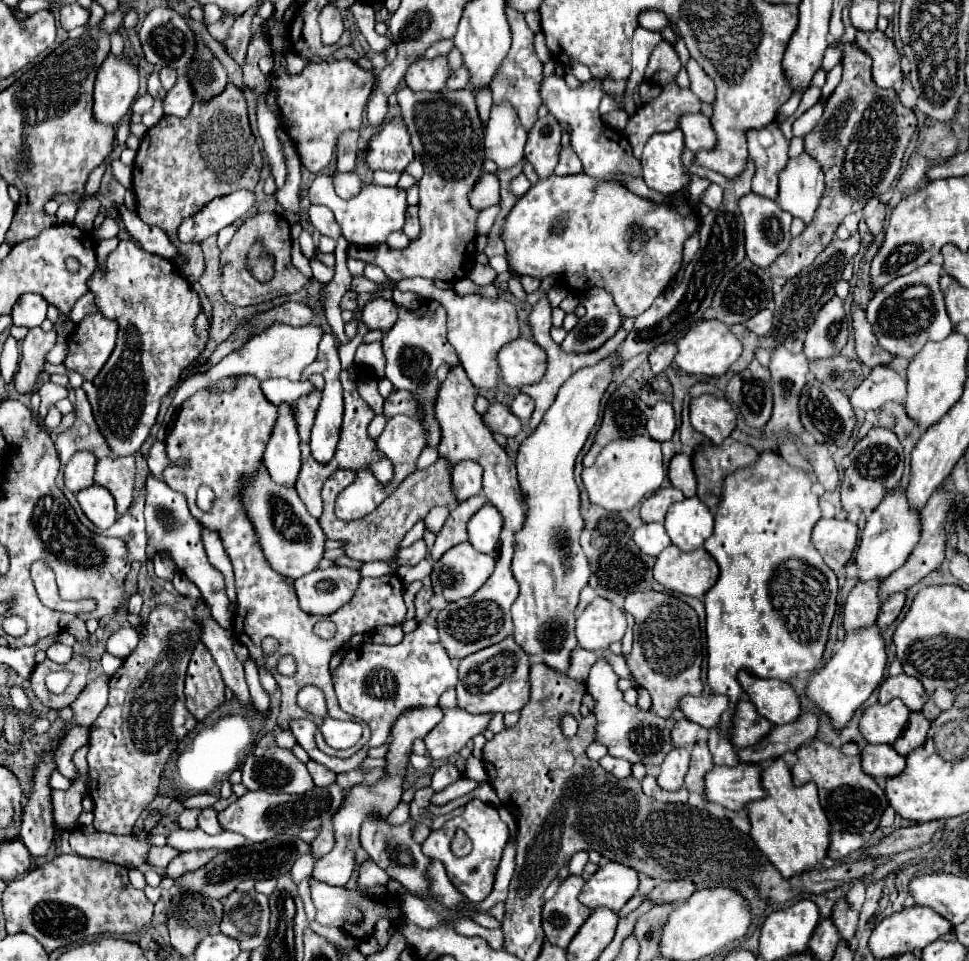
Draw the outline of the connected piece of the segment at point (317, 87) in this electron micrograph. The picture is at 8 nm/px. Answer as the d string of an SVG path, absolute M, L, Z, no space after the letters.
M276 56L276 64L270 74L272 90L278 92L282 128L296 144L302 166L318 174L328 166L334 154L336 136L348 128L362 126L364 108L372 92L372 74L356 62L336 62L334 66L308 64L298 76L288 76L284 66L284 56Z

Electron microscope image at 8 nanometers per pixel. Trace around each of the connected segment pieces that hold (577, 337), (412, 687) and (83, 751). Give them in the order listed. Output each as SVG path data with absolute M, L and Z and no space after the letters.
M604 288L580 292L580 304L586 306L586 316L568 332L560 348L568 352L592 352L608 342L620 328L622 316L612 302L612 296Z
M420 622L416 630L410 634L404 634L402 642L396 646L388 644L374 644L374 642L362 642L362 646L350 648L348 654L342 658L340 668L332 672L334 690L338 694L340 708L354 716L364 720L372 728L370 742L360 748L350 758L332 758L326 756L322 750L318 750L314 742L314 732L317 726L310 720L292 720L290 730L294 732L298 744L308 752L308 756L320 764L324 764L328 770L340 774L354 770L360 760L366 758L368 750L374 746L382 746L390 738L390 730L396 724L396 718L410 708L420 706L438 706L438 698L456 686L458 682L458 670L452 666L448 654L440 644L436 644L438 632L436 626Z
M82 746L80 750L74 752L74 766L78 772L78 778L72 780L68 790L52 790L52 808L54 808L54 824L60 830L70 828L80 812L80 800L84 794L88 794L88 762L86 762L86 754L88 754L88 746Z

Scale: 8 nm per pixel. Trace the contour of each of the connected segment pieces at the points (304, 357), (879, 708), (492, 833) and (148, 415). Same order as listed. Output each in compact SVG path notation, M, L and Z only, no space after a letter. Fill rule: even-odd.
M276 324L270 326L268 330L264 330L262 334L254 336L252 340L248 340L240 350L224 356L216 366L212 366L204 374L194 374L187 379L174 393L172 402L165 417L165 423L159 429L156 439L163 442L167 436L167 426L171 418L175 416L177 410L182 403L195 394L201 388L208 387L216 382L216 378L222 376L238 376L238 374L252 374L258 380L268 380L268 378L288 378L288 380L300 380L302 370L316 360L316 352L318 352L318 342L322 338L322 330L318 326L286 326L286 324Z
M902 700L868 706L860 718L860 732L868 744L894 744L904 732L910 710Z
M470 800L466 804L466 810L462 816L456 816L452 820L448 820L440 830L432 832L430 838L422 844L422 850L428 858L438 858L448 872L448 878L452 880L452 884L470 900L470 902L482 902L484 898L488 898L488 894L492 892L494 886L494 874L502 856L502 850L506 846L508 840L508 826L500 820L498 810L490 804L484 804L482 800ZM456 828L464 828L464 832L470 836L472 840L472 852L464 858L458 858L452 854L450 850L450 842L452 836L456 832Z
M130 238L120 240L118 248L108 254L104 264L98 264L88 280L88 288L96 298L98 310L118 322L118 340L112 356L104 364L104 370L92 380L84 382L82 390L86 392L92 412L96 414L96 424L104 434L112 456L128 456L140 450L144 440L148 438L160 408L160 400L166 392L170 392L178 380L182 370L186 370L204 350L208 338L196 336L194 320L202 308L196 290L180 276L180 270L172 260L148 254L140 244Z

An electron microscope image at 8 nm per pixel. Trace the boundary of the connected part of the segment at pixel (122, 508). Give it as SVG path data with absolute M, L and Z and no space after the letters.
M134 456L100 458L94 482L112 492L118 514L124 514L134 500Z

